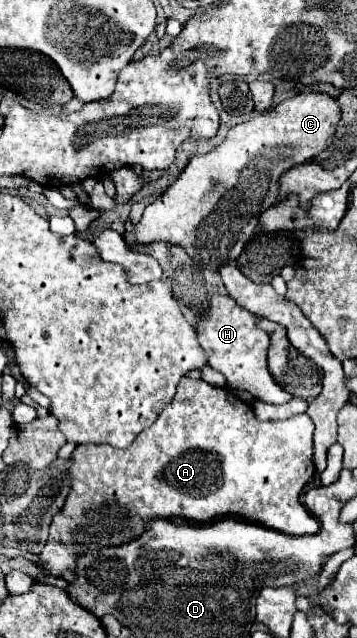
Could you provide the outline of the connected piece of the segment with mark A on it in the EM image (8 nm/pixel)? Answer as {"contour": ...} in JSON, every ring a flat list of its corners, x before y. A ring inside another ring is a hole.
{"contour":[[182,378,174,400,164,406,156,422,128,448,76,446,66,472,70,472,70,492,78,496,86,494,86,518,84,522,78,522,70,508,62,508,60,514,54,516,58,522,52,522,54,532,40,552,42,568,52,576,74,570,74,560,84,550,128,542,142,534,146,522,152,518,182,516,190,522,208,522,220,516,238,514,292,536,316,534,320,524,300,504,300,492,316,472,312,460,312,434,314,426,308,414,296,414,280,422,260,422,252,414,252,406,244,404,230,390,210,386,204,380],[218,466,222,470,222,484,218,484]]}

